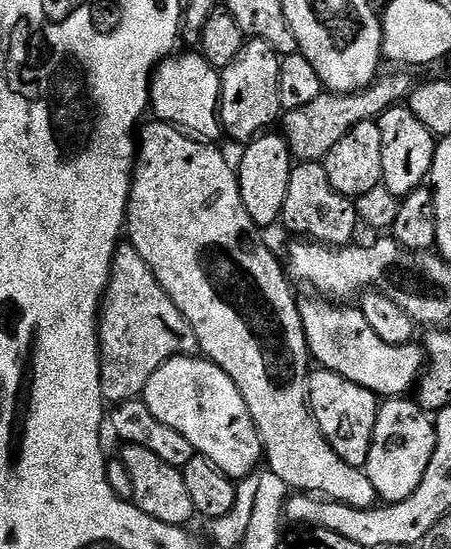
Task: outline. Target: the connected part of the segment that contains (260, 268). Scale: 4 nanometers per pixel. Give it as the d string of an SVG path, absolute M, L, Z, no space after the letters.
M165 121L147 122L140 131L140 170L136 175L136 182L132 192L132 202L128 212L128 235L132 238L132 246L140 252L148 261L150 268L156 273L158 280L162 282L166 292L176 301L176 305L194 324L194 331L198 335L198 341L205 358L209 359L220 369L224 369L238 382L242 395L246 398L246 404L250 409L250 415L254 418L254 424L262 434L264 444L264 459L269 470L274 471L287 483L290 489L298 493L317 493L331 501L346 503L349 507L372 507L379 502L380 496L372 481L366 476L361 467L353 467L341 459L336 449L324 437L320 425L316 421L314 411L310 407L310 373L312 370L312 356L310 346L306 340L306 330L302 324L302 307L290 288L291 276L287 268L274 256L274 251L262 240L263 232L257 223L254 223L244 201L242 190L238 184L238 173L235 164L226 160L226 155L220 148L214 147L213 142L203 141L193 134L187 133L183 128Z

